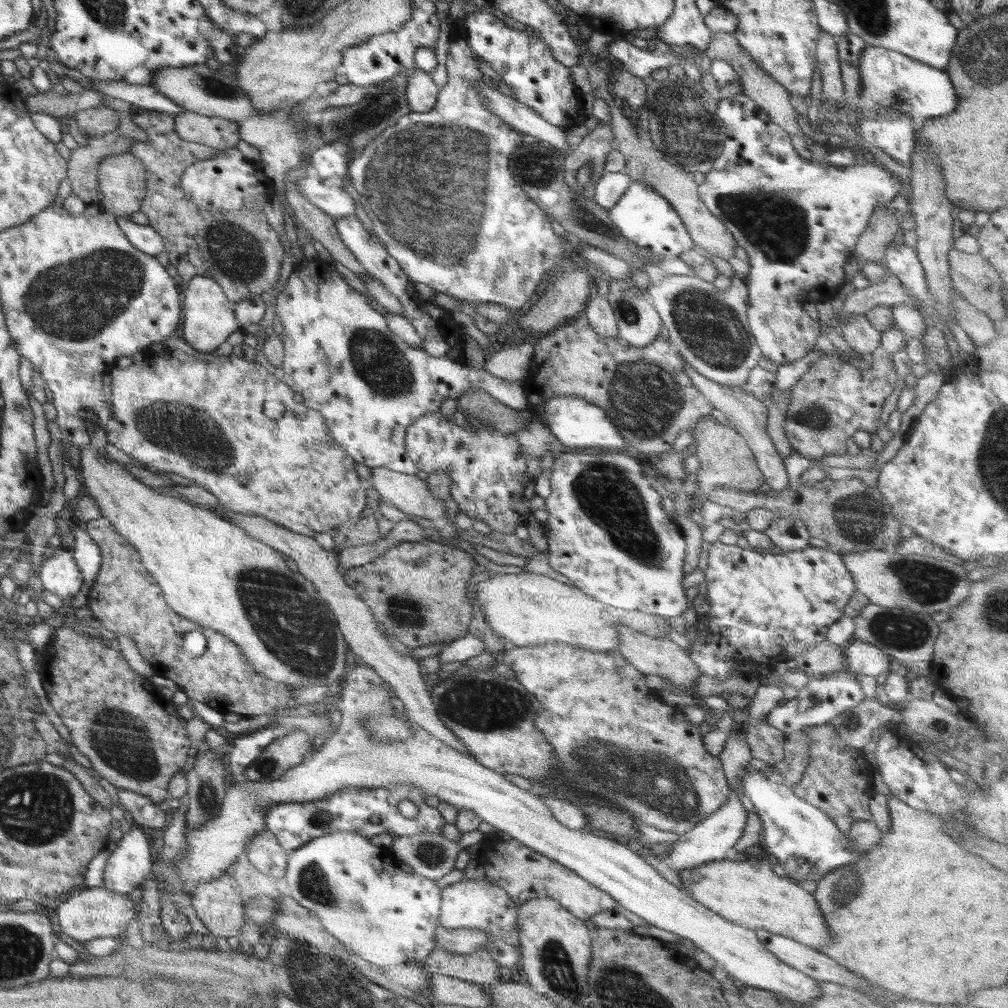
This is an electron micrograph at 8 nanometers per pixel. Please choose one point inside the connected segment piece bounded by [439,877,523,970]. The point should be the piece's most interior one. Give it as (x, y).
(481, 904)

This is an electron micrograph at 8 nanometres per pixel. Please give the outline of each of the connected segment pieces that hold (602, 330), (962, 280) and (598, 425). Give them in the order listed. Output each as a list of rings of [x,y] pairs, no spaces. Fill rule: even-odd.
[[[595,291],[581,313],[589,321],[590,327],[602,337],[617,337],[617,321],[607,297]]]
[[[954,248],[948,252],[948,260],[953,288],[992,321],[1004,318],[1004,282],[996,276],[990,262],[980,253],[968,254]]]
[[[562,397],[546,400],[544,414],[539,417],[550,432],[565,446],[600,446],[610,450],[624,450],[627,447],[624,437],[620,435],[606,411],[596,404],[578,397]]]

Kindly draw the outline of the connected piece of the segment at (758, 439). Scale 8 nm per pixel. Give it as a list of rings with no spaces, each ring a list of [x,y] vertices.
[[[684,362],[684,373],[690,375],[690,379],[692,379],[692,383],[694,383],[696,389],[706,397],[708,402],[714,405],[714,408],[723,412],[731,422],[730,426],[743,436],[743,440],[747,442],[750,450],[754,453],[758,468],[764,475],[764,482],[768,484],[772,490],[776,491],[784,490],[790,486],[784,460],[774,448],[772,439],[766,430],[768,418],[768,408],[766,405],[762,403],[758,397],[746,392],[741,387],[722,386],[722,384],[718,384],[718,382],[704,378],[702,374],[698,374],[698,372],[686,362]]]

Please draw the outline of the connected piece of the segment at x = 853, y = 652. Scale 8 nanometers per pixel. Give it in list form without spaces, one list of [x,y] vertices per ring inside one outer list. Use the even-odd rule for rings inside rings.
[[[854,637],[845,645],[845,667],[859,676],[878,677],[889,674],[890,656],[882,652],[876,646],[862,642]]]

